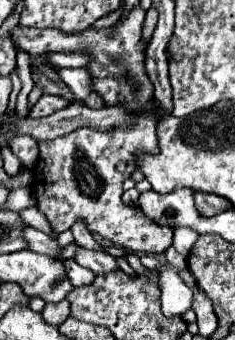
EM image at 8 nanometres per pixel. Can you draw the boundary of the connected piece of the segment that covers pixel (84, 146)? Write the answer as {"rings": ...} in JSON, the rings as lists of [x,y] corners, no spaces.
{"rings":[[[145,118],[139,120],[131,128],[121,128],[119,130],[91,130],[91,128],[79,128],[73,134],[59,136],[55,140],[45,140],[39,142],[39,162],[33,170],[33,192],[37,196],[37,208],[47,216],[51,222],[51,228],[55,232],[65,232],[71,228],[73,222],[83,220],[93,234],[101,234],[103,238],[133,250],[133,252],[145,252],[145,254],[163,254],[171,242],[173,242],[173,230],[167,226],[159,226],[151,222],[143,210],[137,206],[127,206],[121,200],[123,194],[123,182],[131,178],[131,174],[137,168],[137,156],[139,154],[157,154],[159,152],[159,140],[157,140],[157,120]]]}

